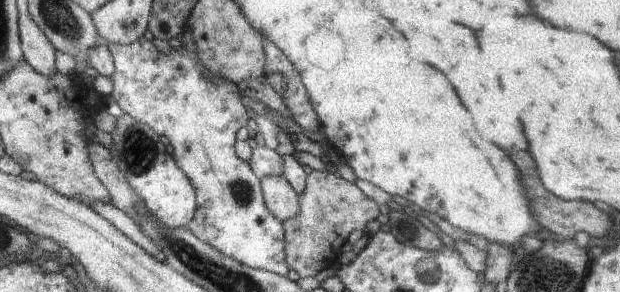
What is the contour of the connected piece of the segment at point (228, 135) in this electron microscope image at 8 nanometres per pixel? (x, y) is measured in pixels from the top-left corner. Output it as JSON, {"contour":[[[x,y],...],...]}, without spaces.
{"contour":[[[186,22],[180,36],[185,44],[181,50],[173,50],[171,54],[161,53],[153,41],[145,37],[132,45],[110,43],[116,59],[115,90],[112,96],[125,113],[131,114],[139,122],[149,124],[157,134],[169,139],[176,162],[196,188],[196,214],[187,228],[227,258],[236,259],[254,269],[265,269],[286,276],[289,268],[284,223],[268,209],[261,179],[253,174],[250,164],[243,162],[235,152],[237,130],[247,124],[242,96],[239,96],[238,87],[231,80],[217,76],[203,66]]]}

